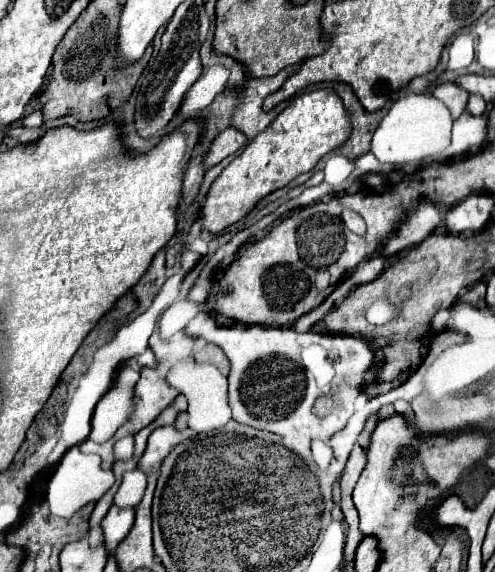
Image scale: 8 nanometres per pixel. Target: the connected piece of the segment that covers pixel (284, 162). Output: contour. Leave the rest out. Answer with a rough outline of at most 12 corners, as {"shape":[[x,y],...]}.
{"shape":[[334,89],[298,95],[212,183],[210,233],[342,147]]}

